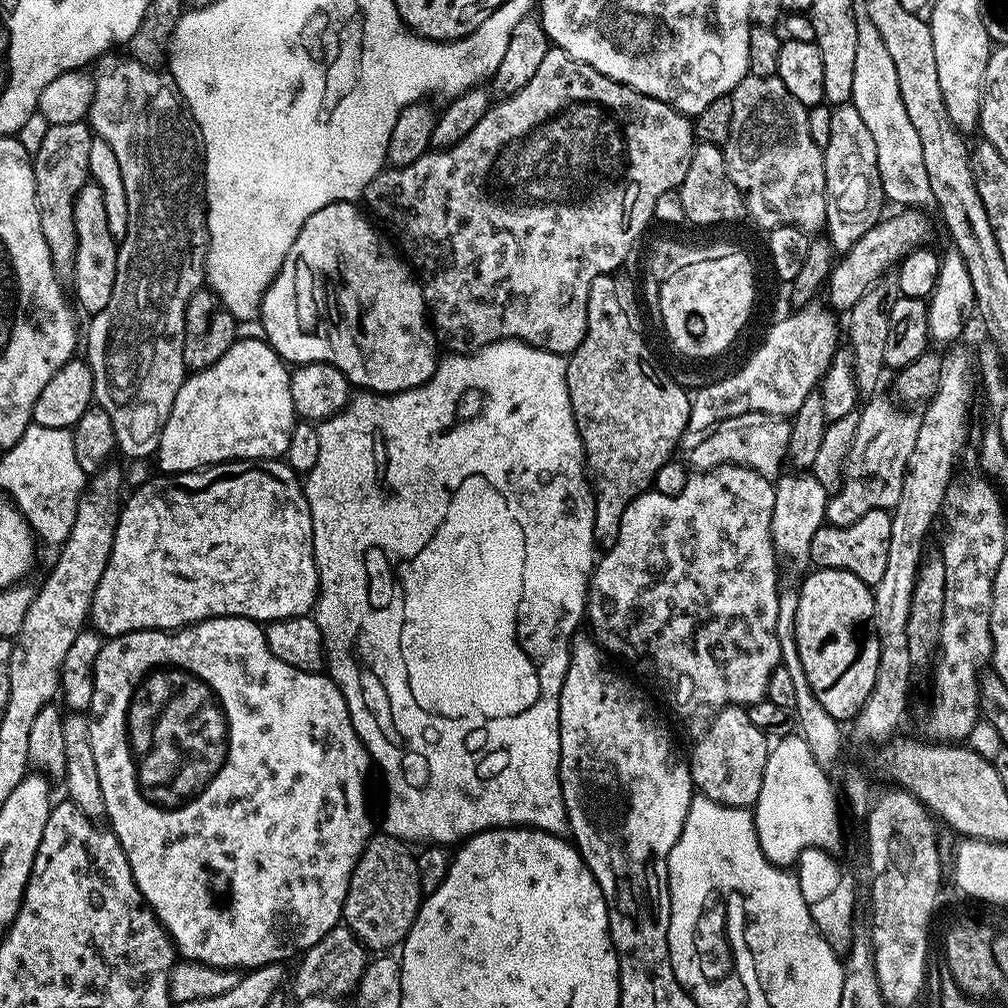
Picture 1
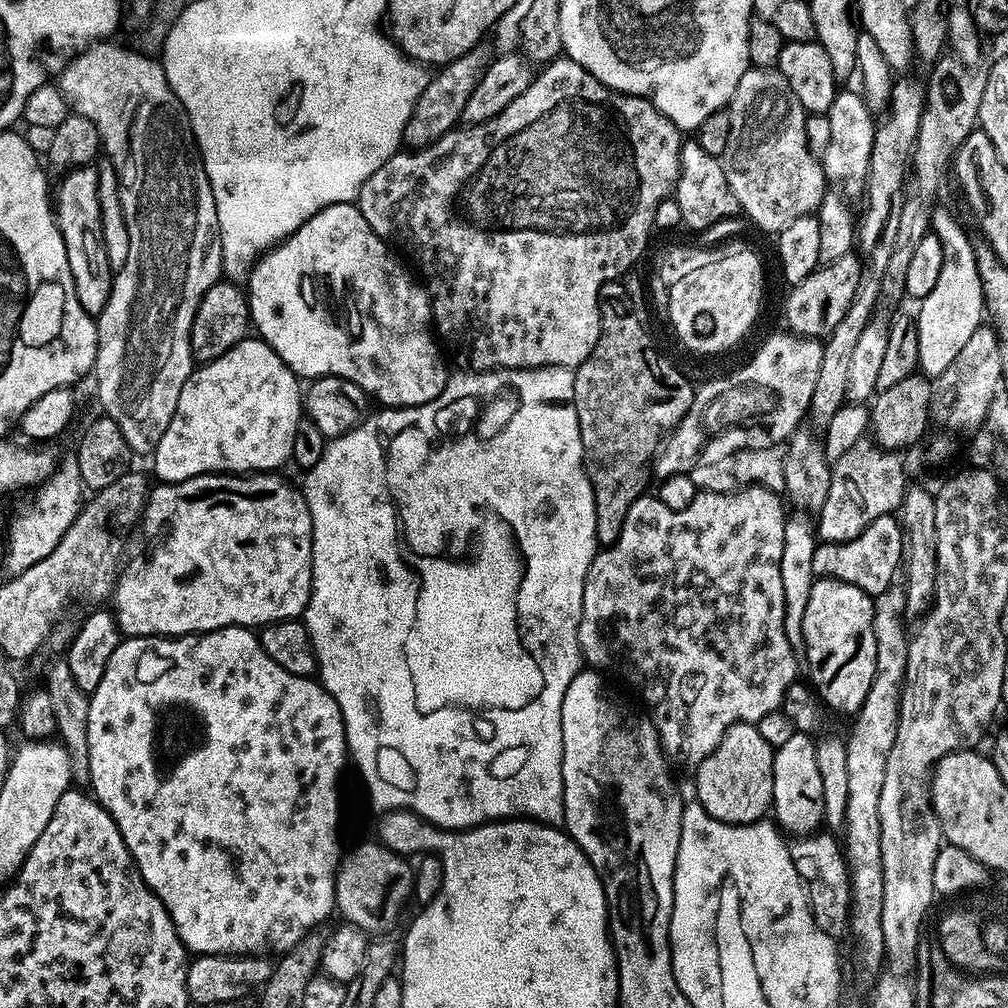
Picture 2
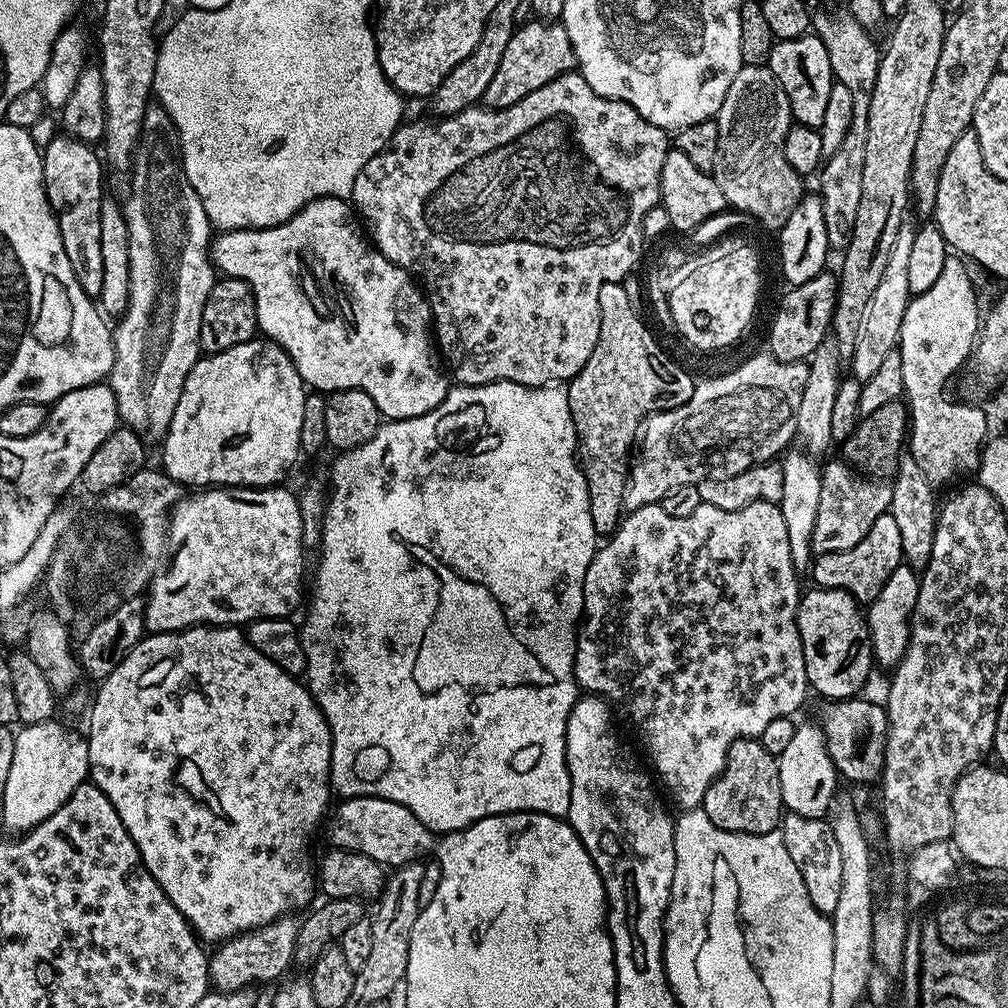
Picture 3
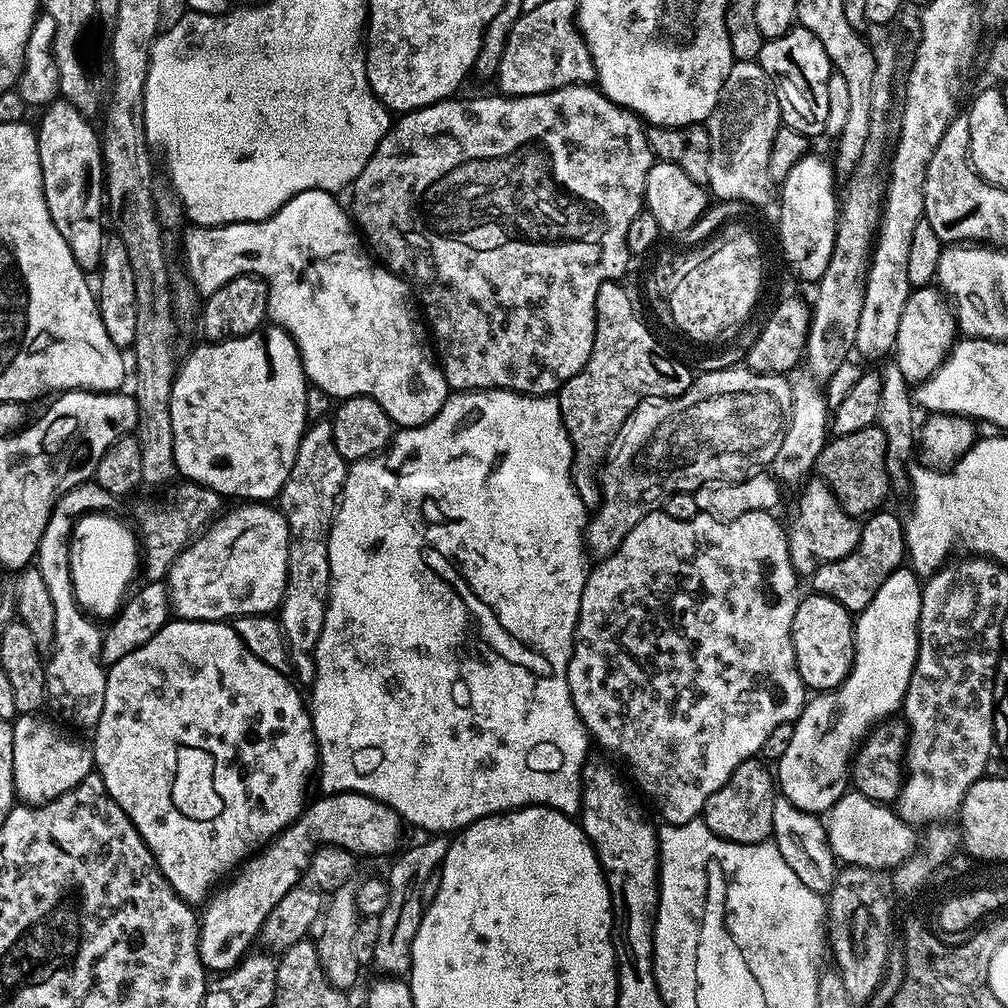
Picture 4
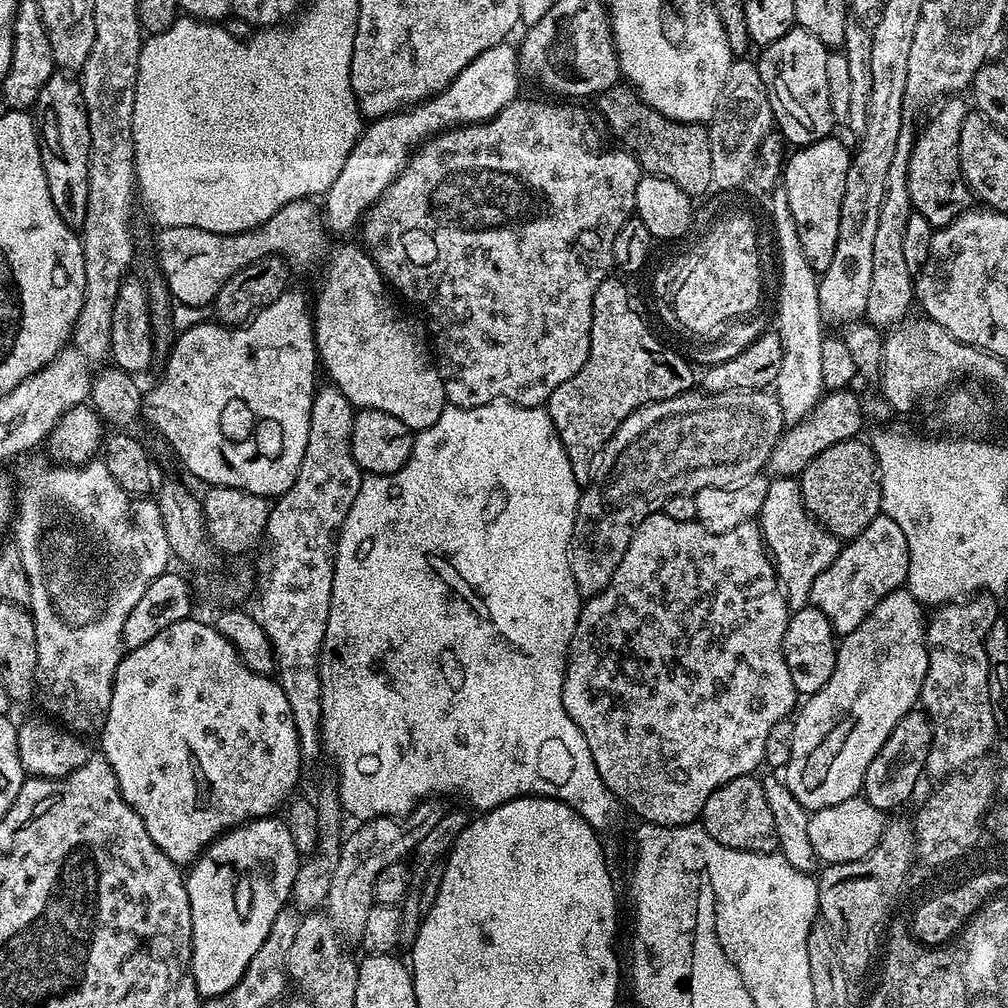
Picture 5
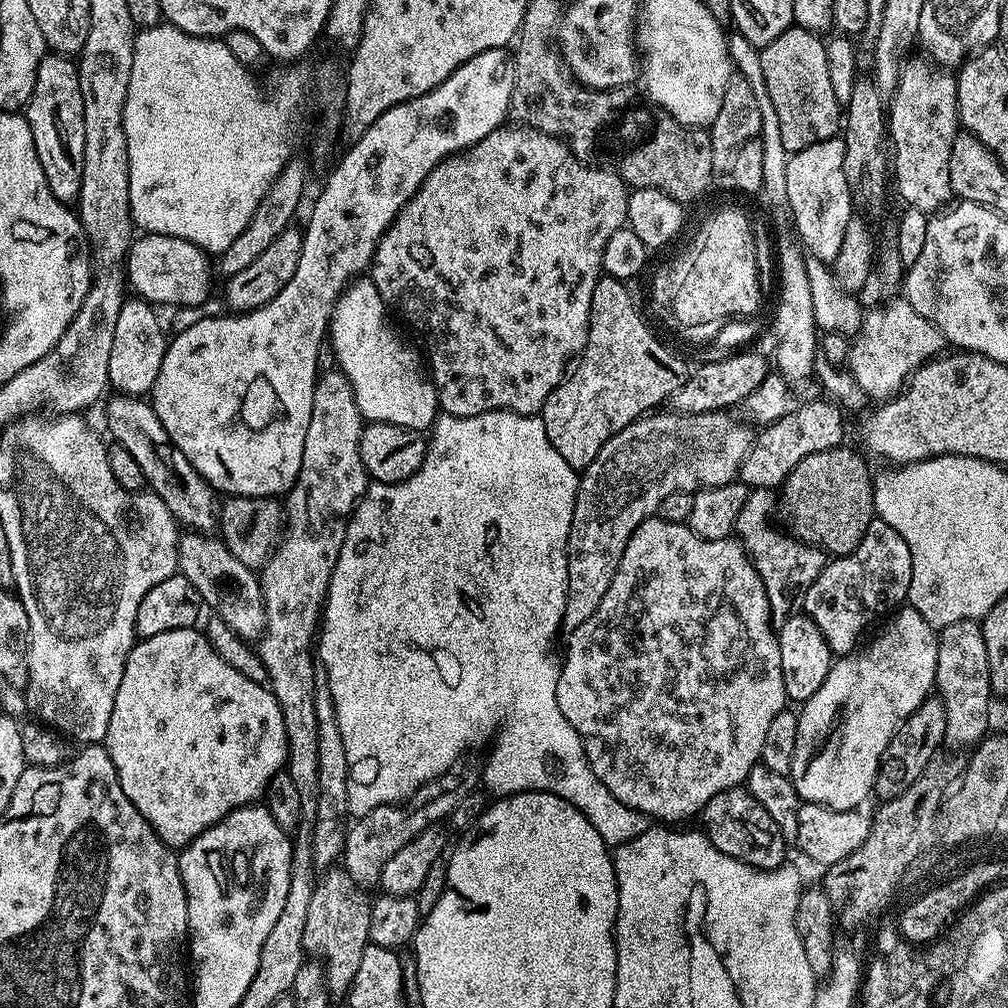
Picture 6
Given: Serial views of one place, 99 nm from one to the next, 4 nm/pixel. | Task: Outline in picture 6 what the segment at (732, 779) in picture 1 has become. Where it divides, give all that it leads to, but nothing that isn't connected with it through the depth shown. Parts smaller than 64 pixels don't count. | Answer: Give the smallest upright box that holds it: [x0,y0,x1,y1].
[702,787,786,868]

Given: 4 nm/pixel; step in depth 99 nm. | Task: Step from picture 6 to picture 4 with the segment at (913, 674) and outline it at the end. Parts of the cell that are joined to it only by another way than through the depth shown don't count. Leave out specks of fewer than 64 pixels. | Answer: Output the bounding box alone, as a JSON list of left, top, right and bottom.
[774,567,922,814]

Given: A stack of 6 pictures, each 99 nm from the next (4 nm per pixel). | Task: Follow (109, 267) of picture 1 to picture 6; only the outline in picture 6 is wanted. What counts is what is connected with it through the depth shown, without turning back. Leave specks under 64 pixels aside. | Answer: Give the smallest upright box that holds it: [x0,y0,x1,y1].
[26,54,86,205]

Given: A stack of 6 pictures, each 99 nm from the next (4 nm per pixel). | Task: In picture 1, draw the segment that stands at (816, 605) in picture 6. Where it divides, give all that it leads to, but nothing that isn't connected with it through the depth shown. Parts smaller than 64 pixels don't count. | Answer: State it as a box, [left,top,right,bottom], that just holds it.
[808,510,891,586]

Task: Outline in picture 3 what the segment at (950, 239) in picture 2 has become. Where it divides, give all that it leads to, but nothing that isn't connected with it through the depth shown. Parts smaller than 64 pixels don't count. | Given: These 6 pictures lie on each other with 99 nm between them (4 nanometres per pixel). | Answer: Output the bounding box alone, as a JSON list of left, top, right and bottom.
[898,255,989,488]

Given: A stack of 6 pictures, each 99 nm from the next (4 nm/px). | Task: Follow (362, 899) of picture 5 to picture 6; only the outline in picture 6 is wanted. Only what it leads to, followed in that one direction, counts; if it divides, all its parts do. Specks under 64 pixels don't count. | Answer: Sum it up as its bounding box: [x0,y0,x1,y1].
[342,770,469,890]

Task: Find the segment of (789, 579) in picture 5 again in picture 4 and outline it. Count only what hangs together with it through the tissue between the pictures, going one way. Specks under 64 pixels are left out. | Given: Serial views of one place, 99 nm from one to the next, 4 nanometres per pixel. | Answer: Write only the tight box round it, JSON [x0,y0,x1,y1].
[787,478,861,577]

